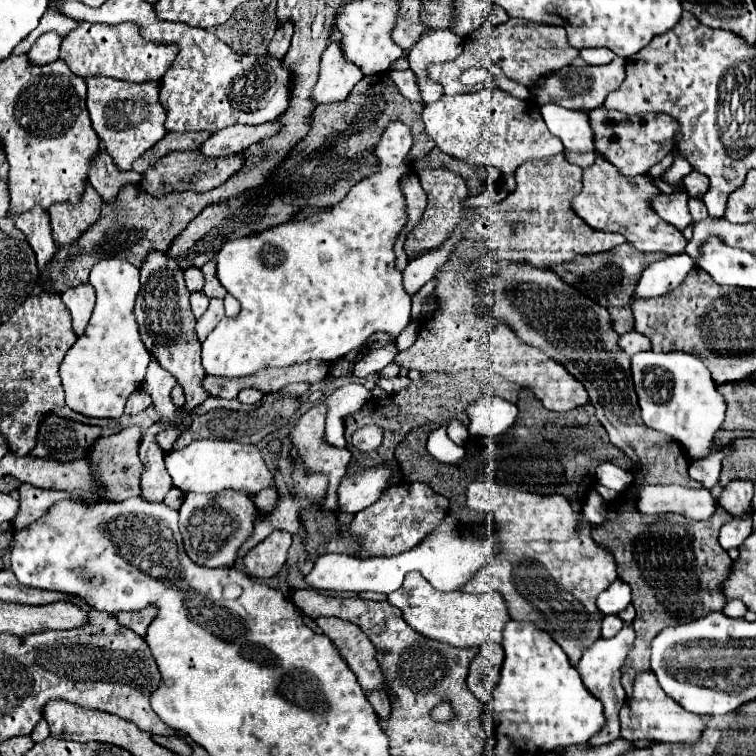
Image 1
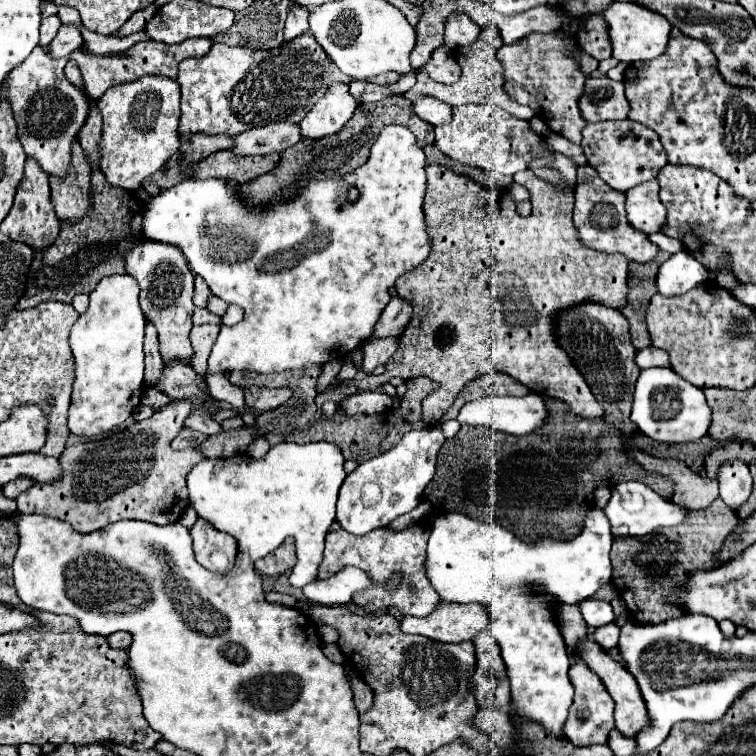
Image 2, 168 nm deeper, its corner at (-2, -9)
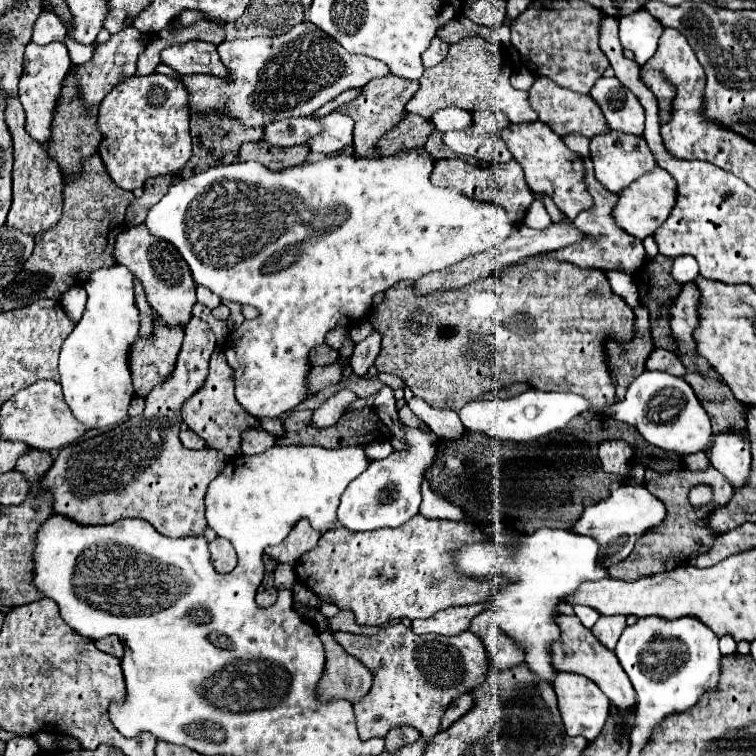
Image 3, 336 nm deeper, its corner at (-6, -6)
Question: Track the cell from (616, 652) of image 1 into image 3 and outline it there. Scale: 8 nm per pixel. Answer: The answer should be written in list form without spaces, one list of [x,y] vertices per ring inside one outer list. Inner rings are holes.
[[[558,673],[556,681],[554,681],[554,691],[556,691],[556,697],[558,697],[558,707],[560,707],[560,713],[562,713],[566,733],[572,735],[572,737],[580,735],[588,741],[596,739],[602,733],[604,723],[610,715],[610,701],[596,687],[596,683],[592,683],[590,679],[586,679],[582,675],[576,675],[576,673]]]

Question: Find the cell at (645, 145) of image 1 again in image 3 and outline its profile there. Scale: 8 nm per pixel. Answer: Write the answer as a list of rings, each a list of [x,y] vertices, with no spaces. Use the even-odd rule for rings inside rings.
[[[608,131],[604,135],[594,135],[590,139],[590,159],[594,163],[596,179],[612,193],[620,193],[634,179],[638,179],[640,175],[646,175],[658,165],[644,137],[624,135],[622,131]]]

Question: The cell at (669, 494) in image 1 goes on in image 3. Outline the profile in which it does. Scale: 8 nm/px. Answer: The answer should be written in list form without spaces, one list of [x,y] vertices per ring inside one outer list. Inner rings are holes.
[[[622,483],[616,491],[610,493],[608,499],[586,507],[578,523],[574,525],[574,533],[590,535],[600,543],[600,561],[610,567],[614,563],[620,563],[630,555],[634,549],[634,543],[650,529],[658,527],[666,519],[666,505],[660,499],[654,499],[654,495],[642,487],[642,483]]]

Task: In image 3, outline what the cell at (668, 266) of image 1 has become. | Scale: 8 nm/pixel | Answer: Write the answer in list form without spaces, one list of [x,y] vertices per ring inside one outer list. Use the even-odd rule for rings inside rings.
[[[680,255],[674,259],[672,265],[672,277],[676,279],[676,283],[688,283],[694,281],[698,277],[698,267],[696,267],[696,259],[692,255]]]

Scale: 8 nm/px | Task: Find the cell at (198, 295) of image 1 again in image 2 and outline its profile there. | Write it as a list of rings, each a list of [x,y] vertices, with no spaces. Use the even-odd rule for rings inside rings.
[[[196,308],[192,320],[194,320],[194,324],[222,324],[222,320],[218,316],[210,314],[206,308]]]

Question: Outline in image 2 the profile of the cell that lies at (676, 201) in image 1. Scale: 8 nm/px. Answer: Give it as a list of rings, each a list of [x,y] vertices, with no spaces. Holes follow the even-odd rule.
[[[648,180],[632,190],[626,190],[626,216],[632,228],[654,234],[666,222],[666,208],[658,198],[658,180]]]

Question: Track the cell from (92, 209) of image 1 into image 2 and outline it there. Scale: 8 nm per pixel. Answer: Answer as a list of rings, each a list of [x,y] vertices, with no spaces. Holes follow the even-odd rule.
[[[72,142],[72,162],[64,178],[50,176],[52,204],[60,220],[76,222],[90,208],[90,162],[80,142]]]

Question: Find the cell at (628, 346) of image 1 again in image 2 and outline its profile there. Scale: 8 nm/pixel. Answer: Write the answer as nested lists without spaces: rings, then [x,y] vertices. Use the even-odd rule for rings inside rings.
[[[650,346],[650,348],[638,350],[636,364],[638,364],[638,368],[644,370],[644,368],[652,368],[652,366],[670,366],[670,360],[664,350]]]

